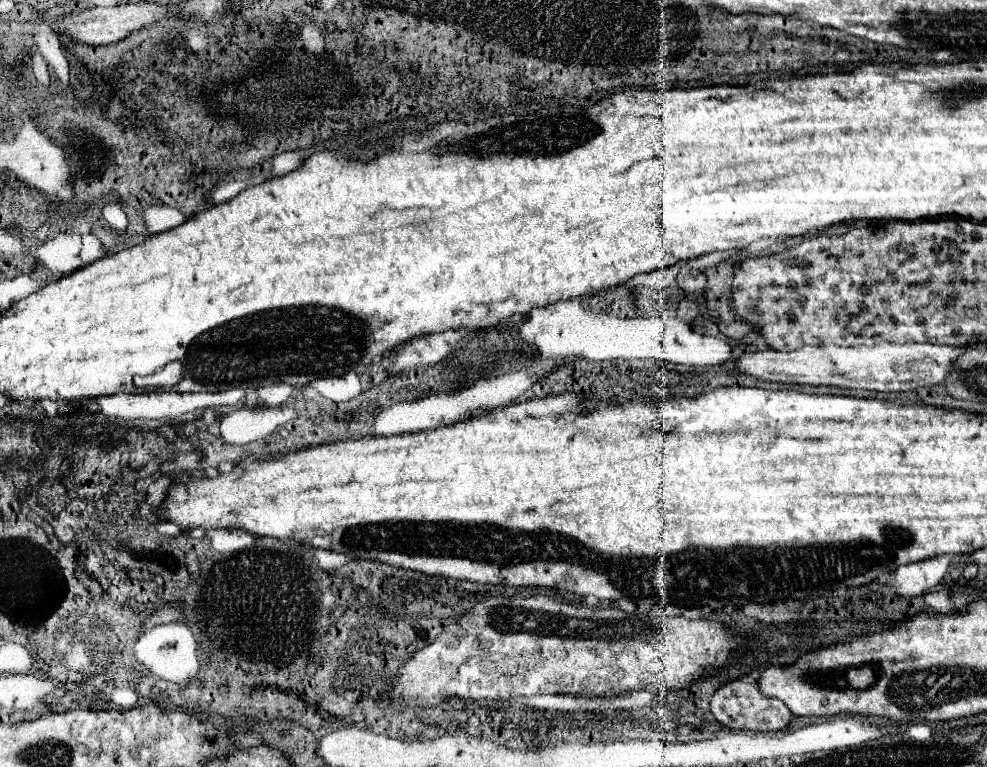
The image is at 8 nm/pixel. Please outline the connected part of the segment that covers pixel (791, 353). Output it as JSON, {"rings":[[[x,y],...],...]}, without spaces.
{"rings":[[[882,342],[866,348],[842,348],[842,346],[802,346],[794,350],[764,350],[756,354],[744,354],[734,368],[734,374],[750,374],[770,382],[782,384],[808,384],[808,386],[838,386],[876,392],[906,392],[922,386],[936,386],[952,372],[954,362],[966,352],[966,348],[940,346],[940,344],[894,344]]]}

